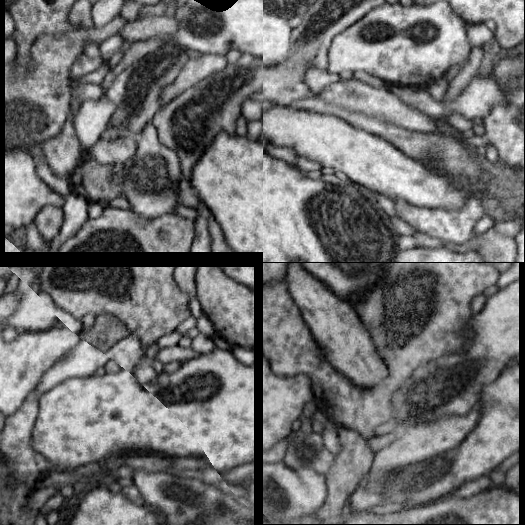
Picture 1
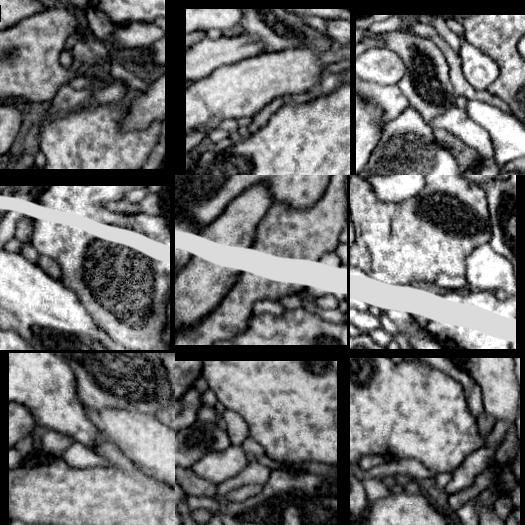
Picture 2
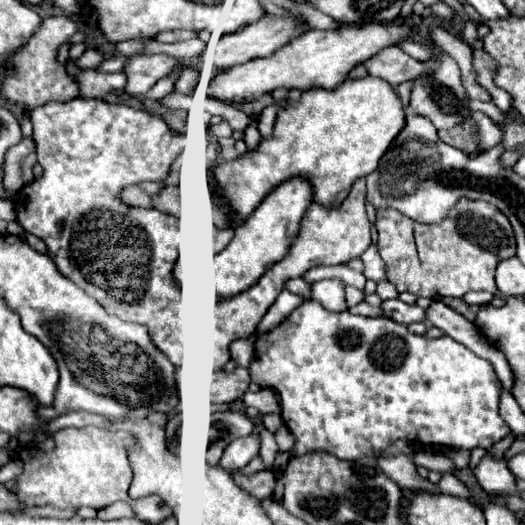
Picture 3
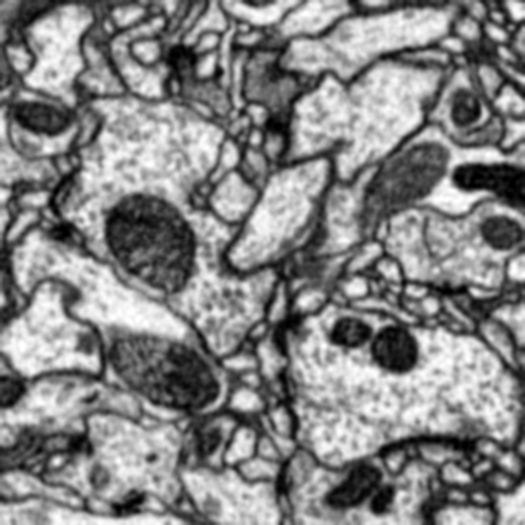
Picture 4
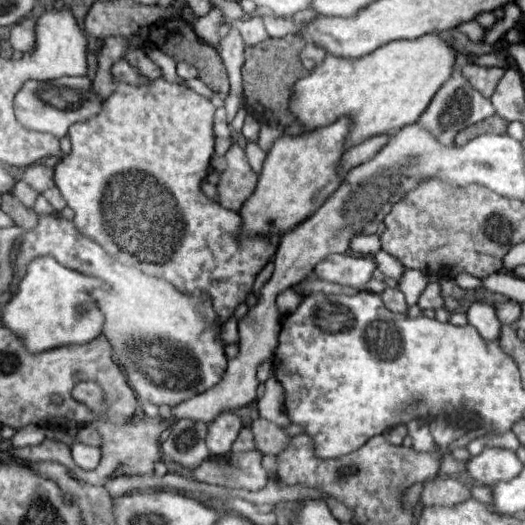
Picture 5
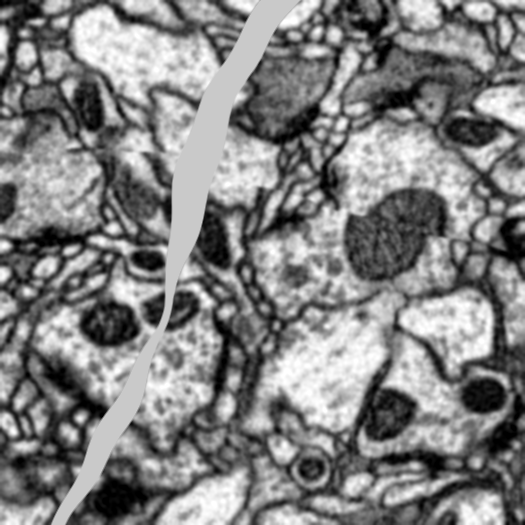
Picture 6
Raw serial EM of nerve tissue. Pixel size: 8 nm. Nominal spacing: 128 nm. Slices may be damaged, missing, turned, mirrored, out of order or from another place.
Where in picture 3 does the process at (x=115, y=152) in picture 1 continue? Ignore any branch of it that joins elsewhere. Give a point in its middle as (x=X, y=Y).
(x=490, y=135)

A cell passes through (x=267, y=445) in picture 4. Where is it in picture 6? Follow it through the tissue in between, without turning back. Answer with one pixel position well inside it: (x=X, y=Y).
(x=207, y=442)

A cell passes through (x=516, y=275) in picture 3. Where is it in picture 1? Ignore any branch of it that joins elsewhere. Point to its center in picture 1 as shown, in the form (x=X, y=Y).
(x=35, y=312)

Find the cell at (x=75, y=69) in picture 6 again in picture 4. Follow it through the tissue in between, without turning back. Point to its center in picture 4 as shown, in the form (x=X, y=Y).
(x=489, y=78)

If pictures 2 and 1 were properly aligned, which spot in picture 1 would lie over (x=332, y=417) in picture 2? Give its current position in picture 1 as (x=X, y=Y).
(x=161, y=420)

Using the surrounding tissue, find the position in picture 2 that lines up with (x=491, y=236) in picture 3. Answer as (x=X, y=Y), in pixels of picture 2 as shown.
(x=474, y=223)

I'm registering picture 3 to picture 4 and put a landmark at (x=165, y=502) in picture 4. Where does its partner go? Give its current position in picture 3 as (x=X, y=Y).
(x=141, y=509)

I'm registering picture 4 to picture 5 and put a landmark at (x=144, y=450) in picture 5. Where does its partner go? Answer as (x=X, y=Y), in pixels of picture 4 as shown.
(x=161, y=470)

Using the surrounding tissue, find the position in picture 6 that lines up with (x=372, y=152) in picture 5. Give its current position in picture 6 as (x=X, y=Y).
(x=155, y=138)

